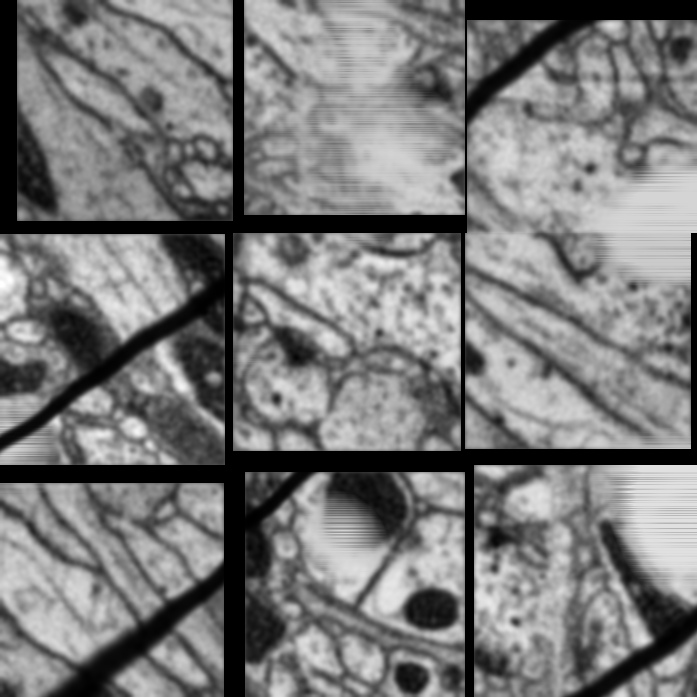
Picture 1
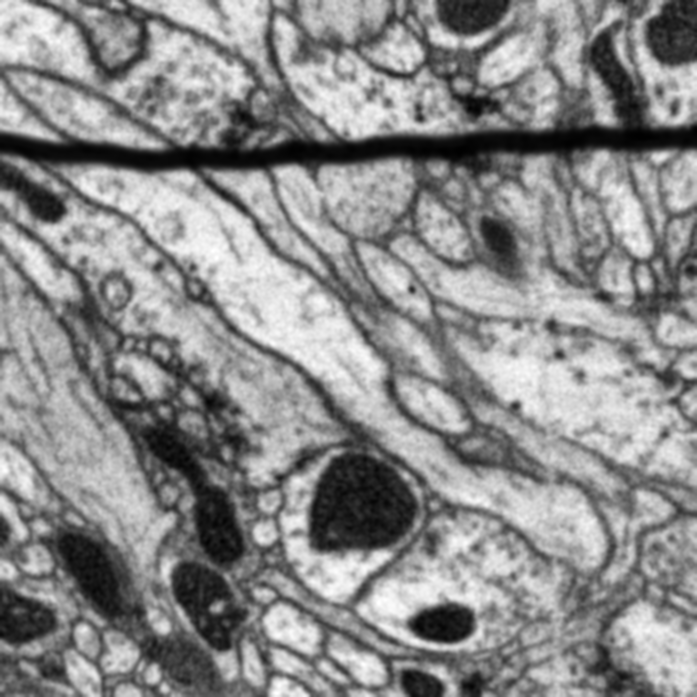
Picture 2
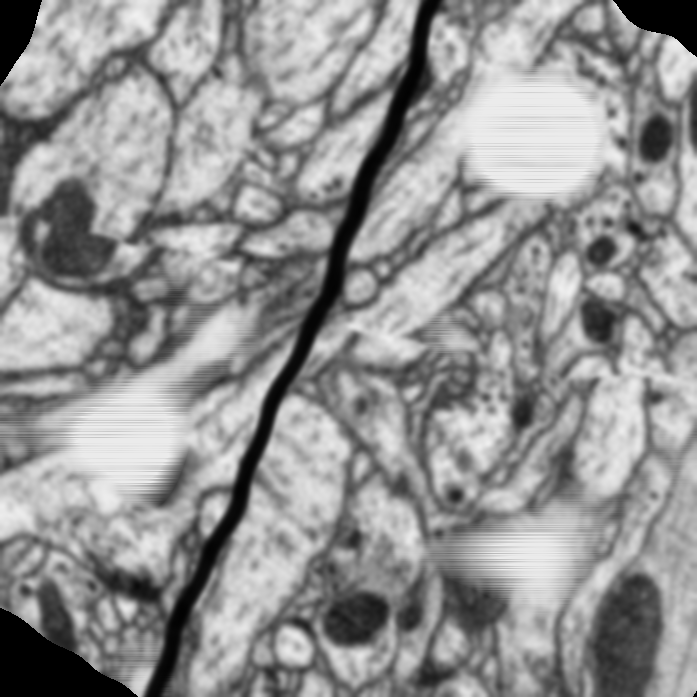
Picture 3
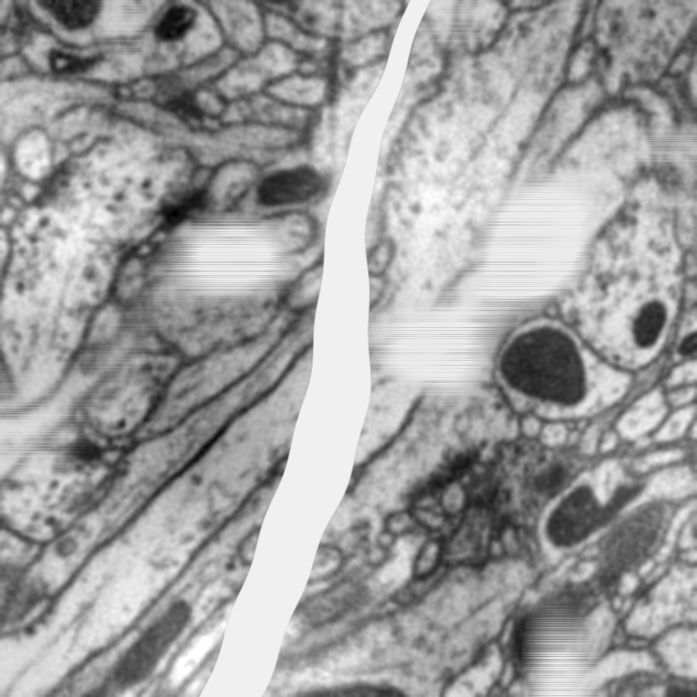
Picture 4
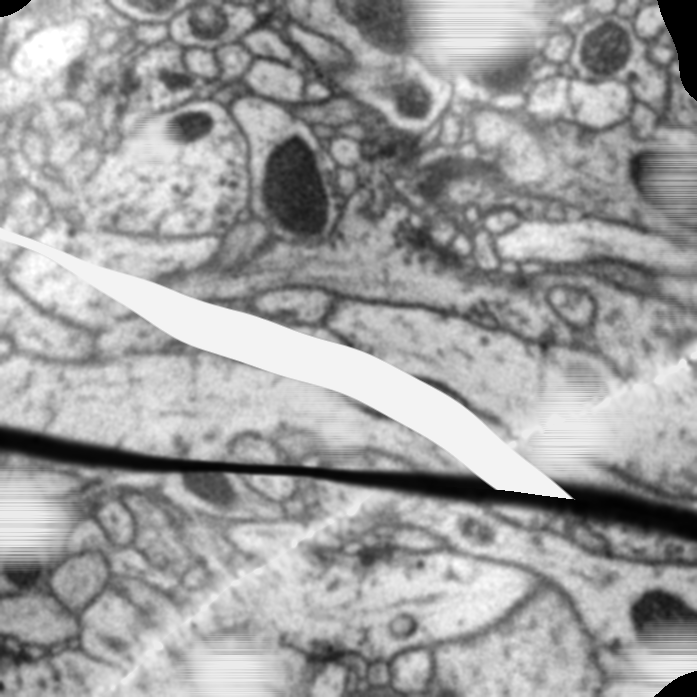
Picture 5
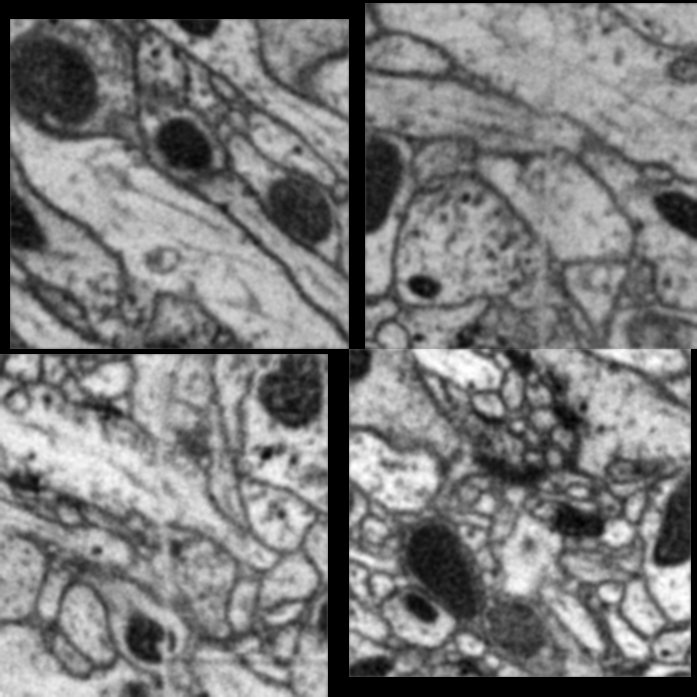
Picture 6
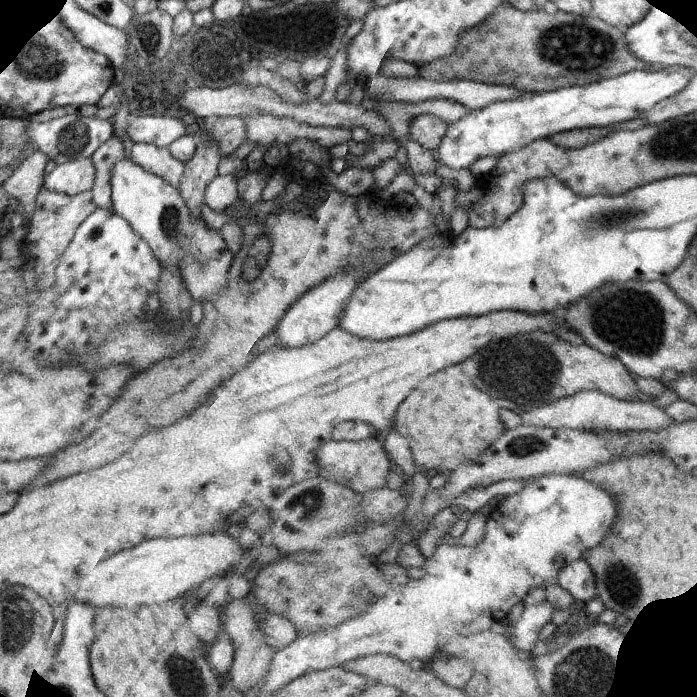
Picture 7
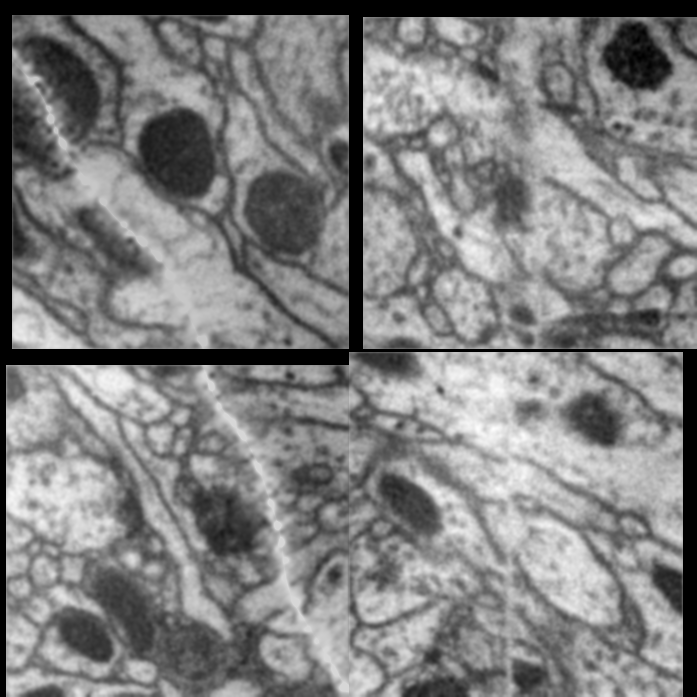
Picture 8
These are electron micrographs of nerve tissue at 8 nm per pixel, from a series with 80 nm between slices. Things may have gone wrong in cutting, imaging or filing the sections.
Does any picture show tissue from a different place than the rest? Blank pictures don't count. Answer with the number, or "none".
3

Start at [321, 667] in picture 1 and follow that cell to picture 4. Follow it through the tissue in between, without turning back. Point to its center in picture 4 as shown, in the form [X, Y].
[642, 417]

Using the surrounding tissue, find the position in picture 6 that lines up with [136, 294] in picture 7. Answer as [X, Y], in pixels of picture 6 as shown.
[437, 210]

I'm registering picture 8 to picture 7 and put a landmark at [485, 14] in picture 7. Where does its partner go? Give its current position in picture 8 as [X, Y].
[33, 461]

